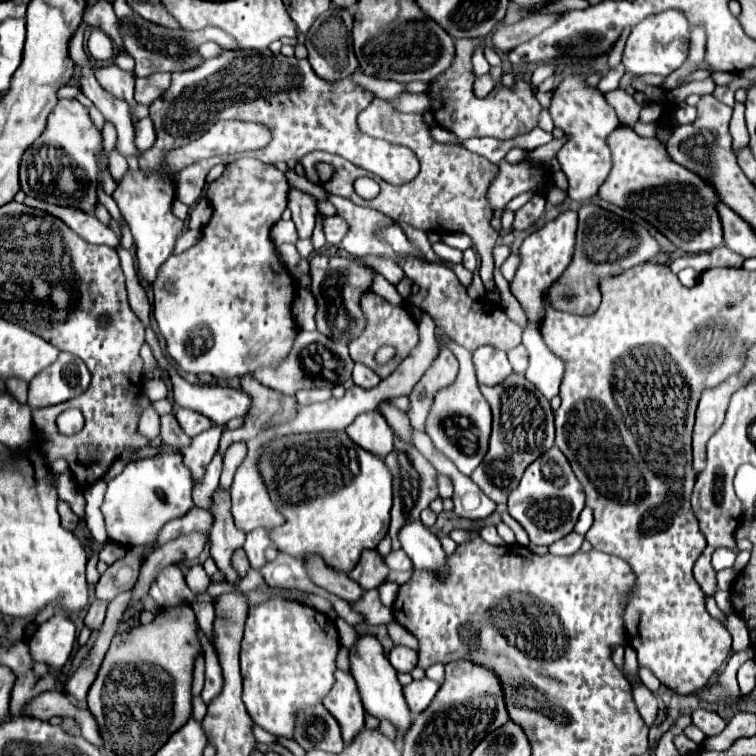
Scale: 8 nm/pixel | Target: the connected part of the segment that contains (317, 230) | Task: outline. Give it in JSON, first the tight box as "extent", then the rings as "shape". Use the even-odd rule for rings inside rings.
{"extent":[312,211,326,249],"shape":[[[318,211],[316,213],[316,227],[314,227],[314,235],[312,235],[312,241],[314,241],[314,249],[322,249],[326,245],[326,239],[324,239],[324,231],[322,231],[322,221],[324,221],[324,215]]]}

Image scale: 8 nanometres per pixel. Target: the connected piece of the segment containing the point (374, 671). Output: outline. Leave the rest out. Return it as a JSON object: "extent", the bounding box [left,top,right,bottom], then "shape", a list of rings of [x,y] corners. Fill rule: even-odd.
{"extent":[350,635,414,741],"shape":[[[358,635],[356,643],[350,647],[350,673],[354,675],[354,679],[358,683],[358,691],[360,691],[364,709],[378,719],[392,721],[396,725],[396,729],[400,731],[400,735],[398,735],[398,741],[400,741],[402,735],[406,733],[406,729],[412,725],[414,717],[402,695],[402,685],[398,683],[396,669],[390,665],[380,641],[374,635]]]}

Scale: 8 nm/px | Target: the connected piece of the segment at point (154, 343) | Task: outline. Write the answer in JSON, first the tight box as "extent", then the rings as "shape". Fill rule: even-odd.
{"extent":[145,327,250,427],"shape":[[[150,327],[145,329],[145,342],[150,346],[159,366],[168,372],[172,384],[173,400],[178,407],[194,409],[194,411],[206,415],[210,421],[214,421],[216,425],[222,425],[222,427],[224,427],[230,419],[234,419],[234,417],[244,417],[244,415],[248,413],[250,399],[248,399],[248,393],[246,393],[246,391],[238,391],[238,389],[232,389],[232,387],[220,387],[220,385],[214,385],[214,387],[212,387],[212,385],[202,385],[202,383],[192,385],[192,383],[188,383],[186,379],[182,379],[175,369],[169,366],[156,335]]]}

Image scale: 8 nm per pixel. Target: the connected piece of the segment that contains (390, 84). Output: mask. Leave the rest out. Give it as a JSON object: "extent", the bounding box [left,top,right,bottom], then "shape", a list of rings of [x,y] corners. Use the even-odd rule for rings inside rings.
{"extent":[354,71,404,99],"shape":[[[360,71],[354,73],[354,79],[356,79],[362,87],[370,89],[372,93],[376,93],[380,99],[392,99],[394,95],[398,95],[400,91],[404,91],[404,85],[400,85],[400,83],[396,83],[396,81],[380,81],[380,79],[368,77],[368,75],[360,73]]]}

